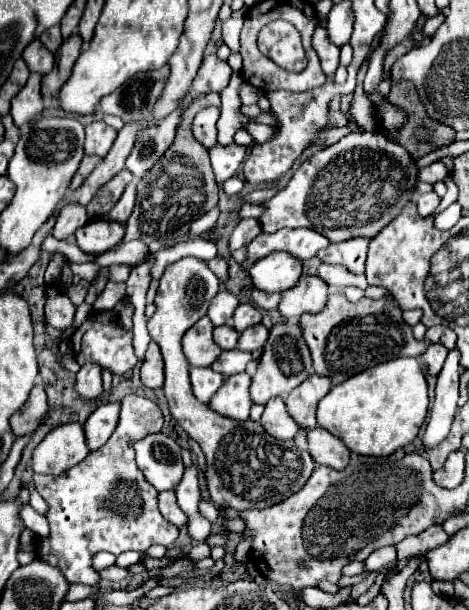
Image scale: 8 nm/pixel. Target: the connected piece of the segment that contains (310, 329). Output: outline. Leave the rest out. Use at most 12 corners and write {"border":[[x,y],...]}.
{"border":[[331,294],[301,316],[315,372],[341,384],[417,358],[393,294]]}

